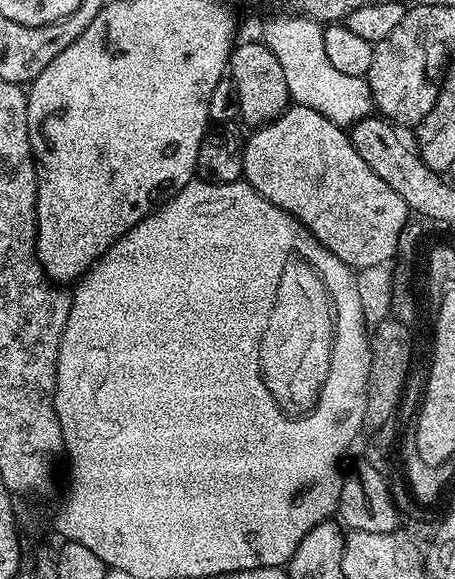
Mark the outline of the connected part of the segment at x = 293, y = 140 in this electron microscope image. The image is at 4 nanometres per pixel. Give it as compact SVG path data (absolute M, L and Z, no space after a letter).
M292 103L273 122L258 125L252 132L255 133L252 136L250 133L246 137L243 146L242 179L246 180L249 186L253 186L257 194L261 194L269 202L273 202L273 206L277 206L299 219L313 234L313 238L317 238L317 242L321 242L321 246L325 246L334 256L341 258L341 262L345 262L351 269L358 270L369 266L377 266L378 262L384 261L384 256L388 256L388 253L394 248L398 231L408 227L409 209L407 203L401 198L401 194L397 194L397 190L393 190L393 186L385 186L385 182L381 182L381 178L377 178L377 174L373 174L373 170L369 170L368 164L361 159L361 154L357 154L350 135L342 127L330 121L329 118L323 117L317 110L310 109L309 106Z

